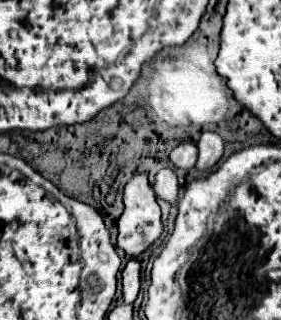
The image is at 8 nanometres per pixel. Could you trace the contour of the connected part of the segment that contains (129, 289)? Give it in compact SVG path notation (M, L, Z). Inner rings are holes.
M129 259L123 269L123 303L133 303L139 293L139 261Z

